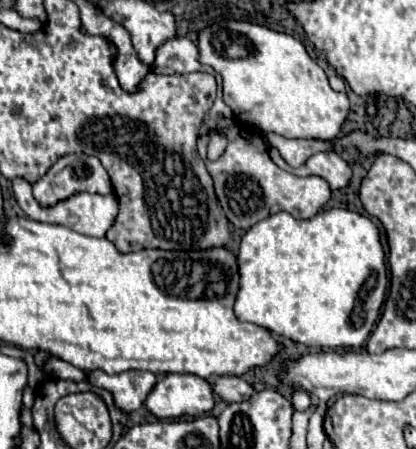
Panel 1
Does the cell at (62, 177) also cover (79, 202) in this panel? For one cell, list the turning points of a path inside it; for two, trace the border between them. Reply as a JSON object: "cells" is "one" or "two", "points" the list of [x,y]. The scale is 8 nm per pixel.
{"cells":"two","points":[[32,184],[34,197],[43,206],[56,204],[58,201],[67,199],[74,195],[74,193],[79,192],[99,193],[102,195],[113,194]]}

